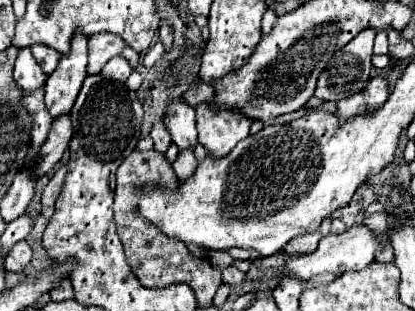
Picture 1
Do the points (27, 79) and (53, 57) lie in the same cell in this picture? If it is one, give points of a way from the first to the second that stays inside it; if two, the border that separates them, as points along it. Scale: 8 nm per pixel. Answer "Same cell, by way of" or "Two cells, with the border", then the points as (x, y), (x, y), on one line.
Two cells, with the border (31, 48), (34, 59), (36, 59), (36, 61), (39, 63), (39, 66), (42, 68), (42, 71), (45, 71), (49, 76)

